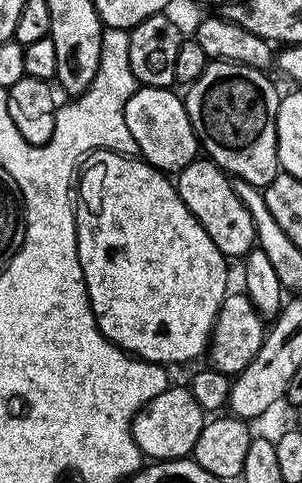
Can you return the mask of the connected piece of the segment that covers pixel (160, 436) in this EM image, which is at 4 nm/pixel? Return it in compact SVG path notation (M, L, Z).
M170 385L159 397L145 403L133 416L133 440L142 456L153 461L167 459L184 459L190 454L199 441L199 433L207 422L207 412L195 401L188 386Z

